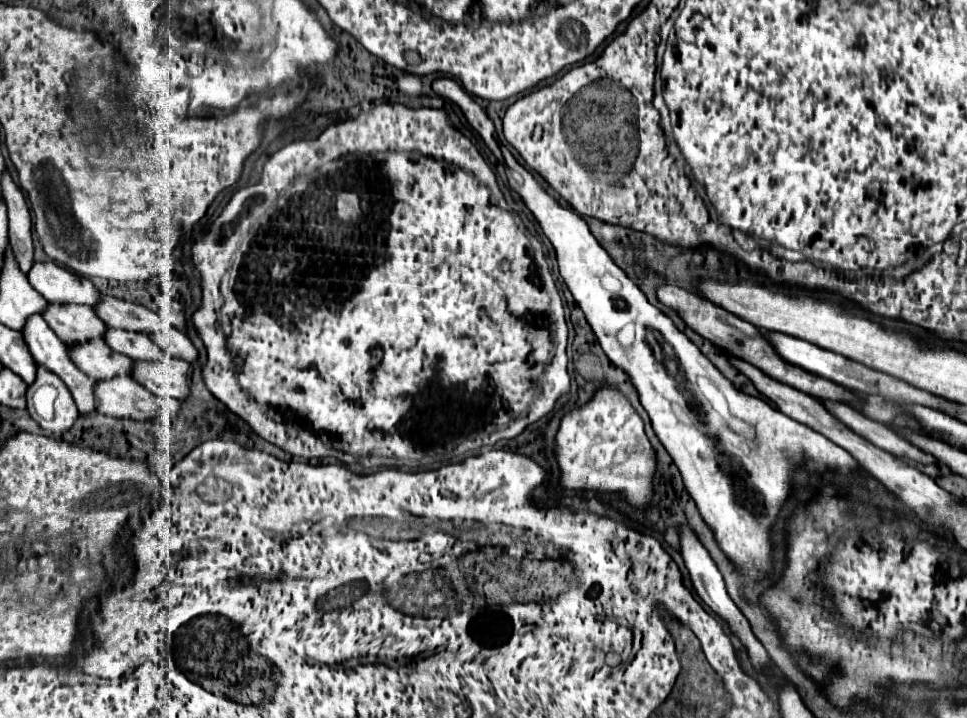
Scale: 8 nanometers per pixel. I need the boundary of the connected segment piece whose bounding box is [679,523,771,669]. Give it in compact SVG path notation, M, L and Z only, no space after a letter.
M683 523L683 525L679 527L679 539L681 539L681 555L683 555L683 559L685 559L685 565L687 565L687 569L689 569L693 587L695 587L695 591L699 593L699 597L701 597L717 615L721 615L725 621L729 621L731 629L733 629L735 635L743 641L743 645L745 645L747 651L749 651L749 657L753 659L753 663L755 663L759 669L765 669L767 665L771 665L771 659L769 659L765 647L763 647L763 645L757 641L757 637L753 635L753 631L751 631L751 627L749 627L749 621L747 621L745 615L737 609L737 605L731 601L731 597L727 595L723 575L719 573L715 561L711 559L709 551L703 547L703 543L699 541L699 537L695 535L695 531L693 531L687 523Z

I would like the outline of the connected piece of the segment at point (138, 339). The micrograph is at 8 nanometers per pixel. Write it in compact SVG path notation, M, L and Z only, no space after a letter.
M107 327L103 341L117 353L123 353L131 359L143 359L143 361L159 361L165 355L157 345L149 341L147 335L135 333L135 331L117 331L113 327Z

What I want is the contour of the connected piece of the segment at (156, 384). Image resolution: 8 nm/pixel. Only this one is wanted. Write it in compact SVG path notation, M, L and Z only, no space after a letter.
M177 357L163 359L161 363L133 361L131 377L159 397L183 399L189 395L189 363Z

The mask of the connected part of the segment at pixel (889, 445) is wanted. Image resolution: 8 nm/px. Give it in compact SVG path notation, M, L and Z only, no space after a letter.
M825 403L825 407L829 407L829 411L841 419L851 431L855 431L857 435L865 437L867 441L875 443L877 447L893 453L893 455L903 455L903 457L909 457L917 463L937 463L931 455L923 453L921 449L917 449L915 445L911 445L909 441L905 441L897 431L893 431L891 427L879 423L879 421L873 421L869 417L865 417L863 413L855 411L853 407L849 405L843 405L843 403Z

